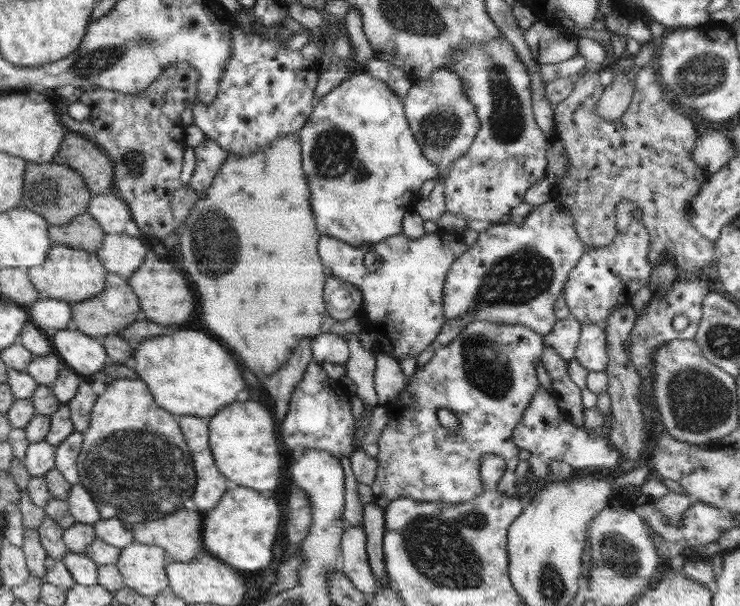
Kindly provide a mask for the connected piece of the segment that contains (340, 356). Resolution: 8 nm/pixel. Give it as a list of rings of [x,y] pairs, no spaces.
[[[332,332],[318,334],[310,343],[310,350],[314,357],[314,362],[346,364],[349,359],[349,346],[344,338]]]

